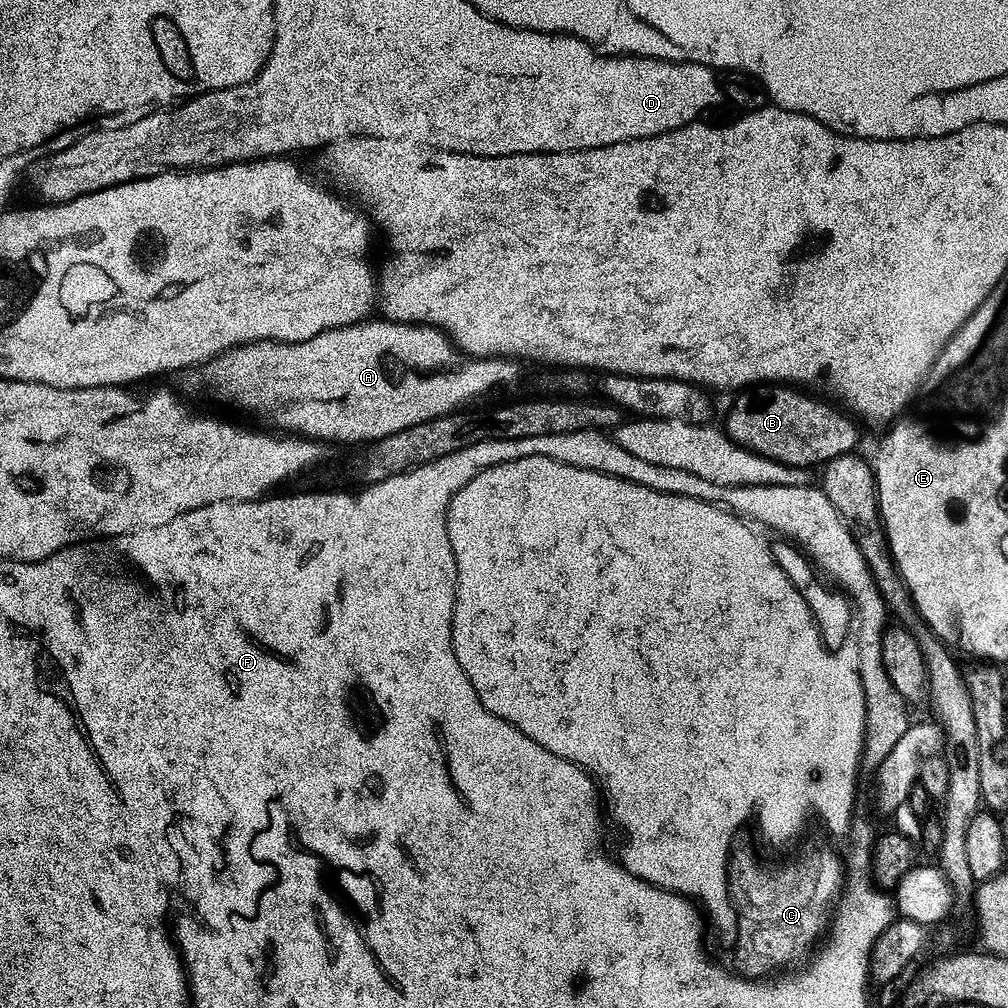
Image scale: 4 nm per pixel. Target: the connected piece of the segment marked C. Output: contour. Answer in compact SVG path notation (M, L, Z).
M737 847L729 857L728 896L731 898L736 916L752 916L752 920L744 920L744 924L735 926L735 971L768 978L801 965L813 953L812 948L818 940L819 932L823 933L829 927L830 913L841 899L840 892L842 893L845 875L841 855L839 858L832 850L808 848L788 864L780 864L777 868L764 868L758 864L755 854L750 849Z

